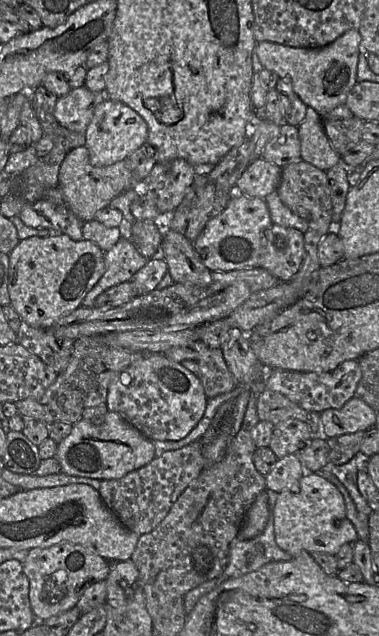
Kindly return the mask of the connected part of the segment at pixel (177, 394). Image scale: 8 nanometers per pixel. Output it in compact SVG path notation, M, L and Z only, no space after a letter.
M161 353L136 354L133 361L109 384L107 407L152 441L177 441L185 438L200 422L208 398L196 375Z

